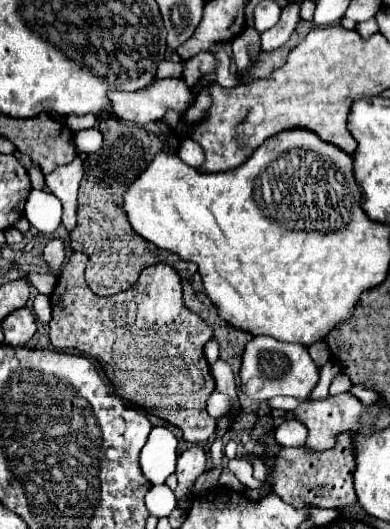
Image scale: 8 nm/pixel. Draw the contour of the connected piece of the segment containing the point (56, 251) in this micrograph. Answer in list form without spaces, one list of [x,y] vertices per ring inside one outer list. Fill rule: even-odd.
[[[53,238],[53,240],[45,246],[43,254],[45,254],[47,264],[51,266],[51,272],[53,272],[53,274],[59,274],[59,268],[61,268],[61,264],[63,264],[65,256],[67,256],[67,242],[61,240],[61,238]]]

